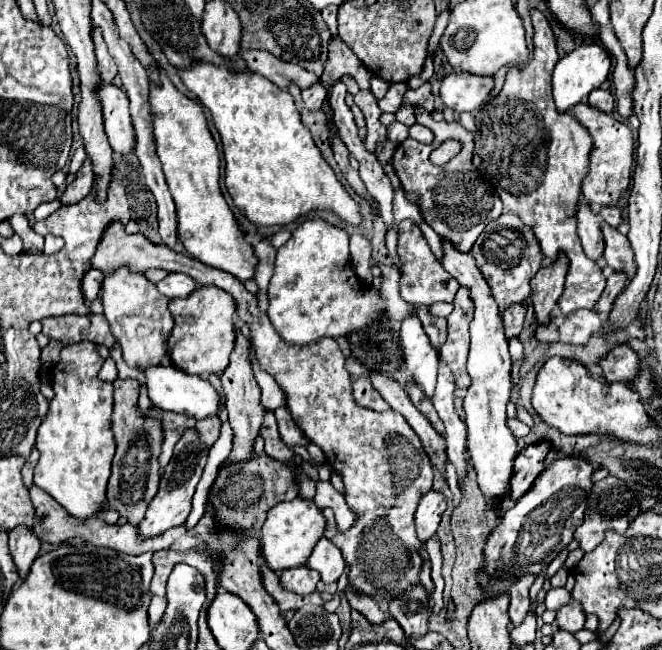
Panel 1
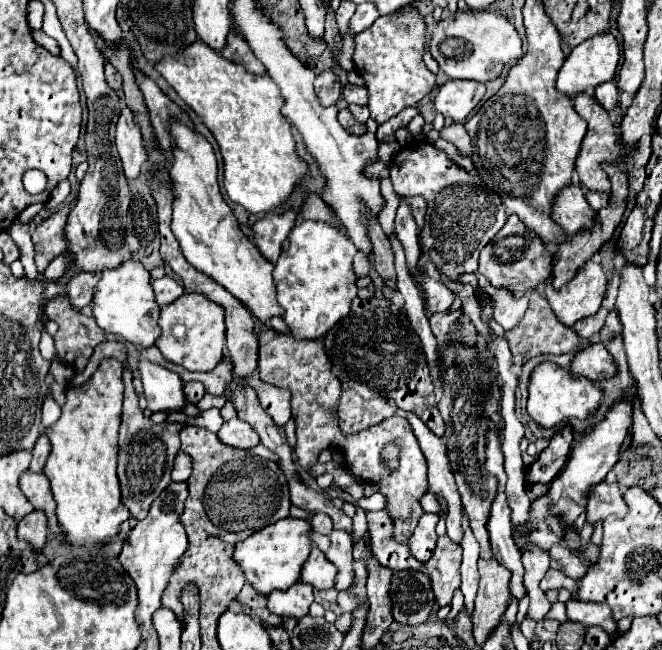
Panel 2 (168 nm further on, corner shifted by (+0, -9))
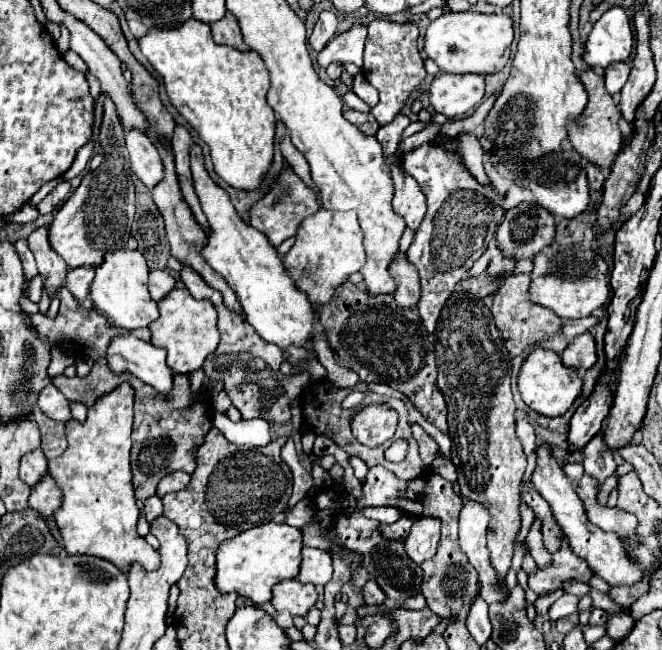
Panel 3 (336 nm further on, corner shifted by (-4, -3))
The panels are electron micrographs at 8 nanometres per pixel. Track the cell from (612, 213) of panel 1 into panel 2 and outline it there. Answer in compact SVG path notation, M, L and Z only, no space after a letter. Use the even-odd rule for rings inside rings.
M587 192L585 198L587 198L589 206L591 206L595 212L599 212L599 210L603 210L603 208L609 206L609 196L607 196L607 194L601 194L601 192Z

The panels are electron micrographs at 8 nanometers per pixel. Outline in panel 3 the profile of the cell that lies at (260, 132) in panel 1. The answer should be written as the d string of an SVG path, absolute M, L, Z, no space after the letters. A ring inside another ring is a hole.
M189 18L187 22L169 30L151 28L145 36L139 38L139 44L145 58L161 74L169 102L181 116L185 116L185 120L197 130L199 138L209 146L215 172L237 190L255 190L261 184L263 174L271 166L275 132L275 112L265 100L269 78L261 56L255 54L255 50L241 52L231 46L215 44L209 24L203 24L195 18Z

